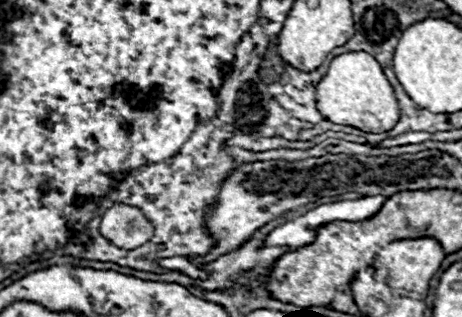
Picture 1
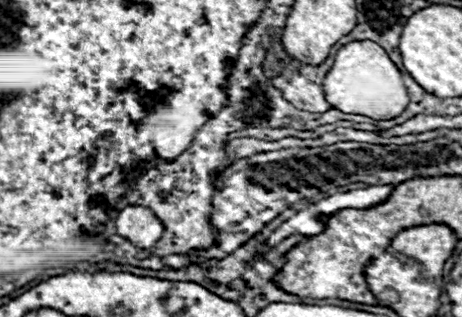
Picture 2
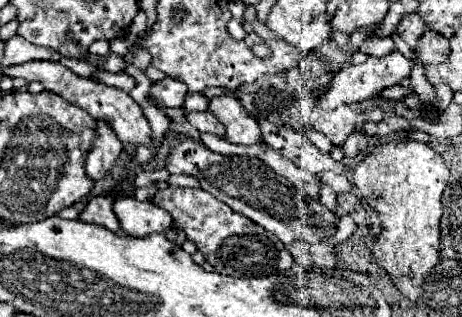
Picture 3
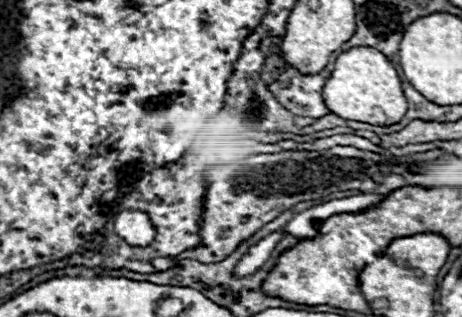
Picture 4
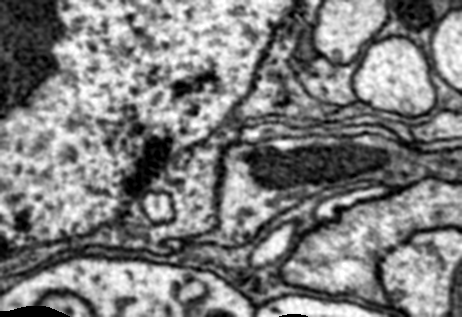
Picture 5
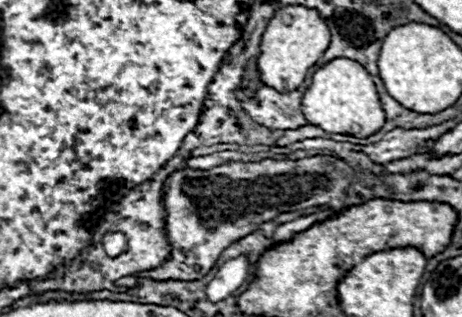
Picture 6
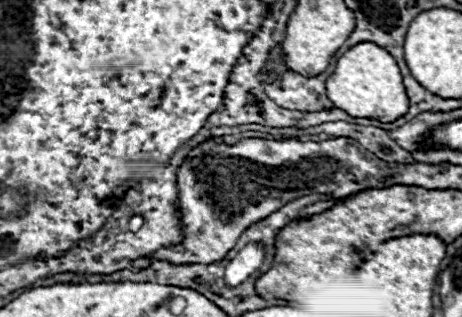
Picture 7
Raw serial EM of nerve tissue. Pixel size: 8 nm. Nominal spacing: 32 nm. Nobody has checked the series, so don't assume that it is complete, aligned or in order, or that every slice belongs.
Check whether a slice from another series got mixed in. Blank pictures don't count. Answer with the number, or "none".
3

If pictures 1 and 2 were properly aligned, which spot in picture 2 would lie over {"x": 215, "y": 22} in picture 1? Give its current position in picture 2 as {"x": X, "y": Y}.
{"x": 220, "y": 17}

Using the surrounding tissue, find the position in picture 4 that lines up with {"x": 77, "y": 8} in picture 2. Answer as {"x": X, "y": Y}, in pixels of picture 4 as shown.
{"x": 78, "y": 9}

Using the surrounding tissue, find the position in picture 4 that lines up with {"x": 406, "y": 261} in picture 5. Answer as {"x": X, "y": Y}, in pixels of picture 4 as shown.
{"x": 384, "y": 269}

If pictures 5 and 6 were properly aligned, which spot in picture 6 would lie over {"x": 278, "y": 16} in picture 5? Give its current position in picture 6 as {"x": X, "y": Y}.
{"x": 223, "y": 45}

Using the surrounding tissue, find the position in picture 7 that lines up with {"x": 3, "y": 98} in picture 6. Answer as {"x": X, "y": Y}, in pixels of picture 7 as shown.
{"x": 28, "y": 74}

